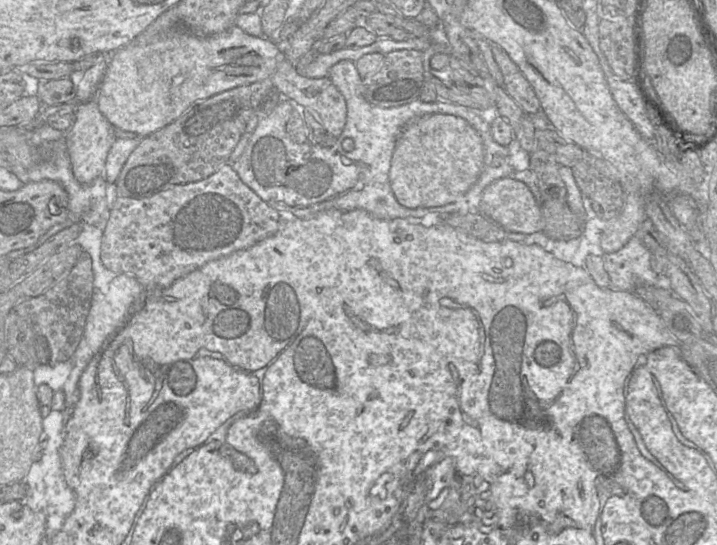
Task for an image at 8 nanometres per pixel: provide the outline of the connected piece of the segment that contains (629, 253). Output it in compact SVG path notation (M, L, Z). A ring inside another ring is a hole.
M634 235L618 251L602 256L604 268L610 279L611 290L633 291L640 285L657 286L671 289L670 279L663 274L656 274L650 267L652 252L643 244L642 240Z

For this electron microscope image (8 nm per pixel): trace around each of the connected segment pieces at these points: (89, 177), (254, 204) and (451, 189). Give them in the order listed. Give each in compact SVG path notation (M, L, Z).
M96 100L79 104L76 110L76 121L64 139L74 177L79 183L90 184L97 178L104 176L107 156L116 139L114 126L100 112Z
M230 164L223 165L209 177L197 182L179 184L161 191L151 197L133 199L118 197L110 212L110 218L103 233L101 260L104 266L115 274L126 274L135 278L144 288L168 288L179 279L203 267L207 263L229 256L239 250L251 248L259 242L275 235L281 228L283 220L275 208L270 207L254 191L244 184Z
M450 114L413 118L402 130L393 152L389 182L399 204L409 209L453 203L477 181L484 166L483 141L465 119Z

